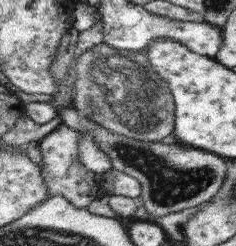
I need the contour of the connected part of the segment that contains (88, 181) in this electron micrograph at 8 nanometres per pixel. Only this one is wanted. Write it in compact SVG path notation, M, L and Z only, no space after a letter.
M62 123L46 134L37 142L42 156L38 170L40 170L42 182L46 186L45 198L60 194L76 208L86 208L88 203L102 195L103 191L99 190L101 178L96 173L88 171L78 159L78 136L80 136L79 132L73 131Z

